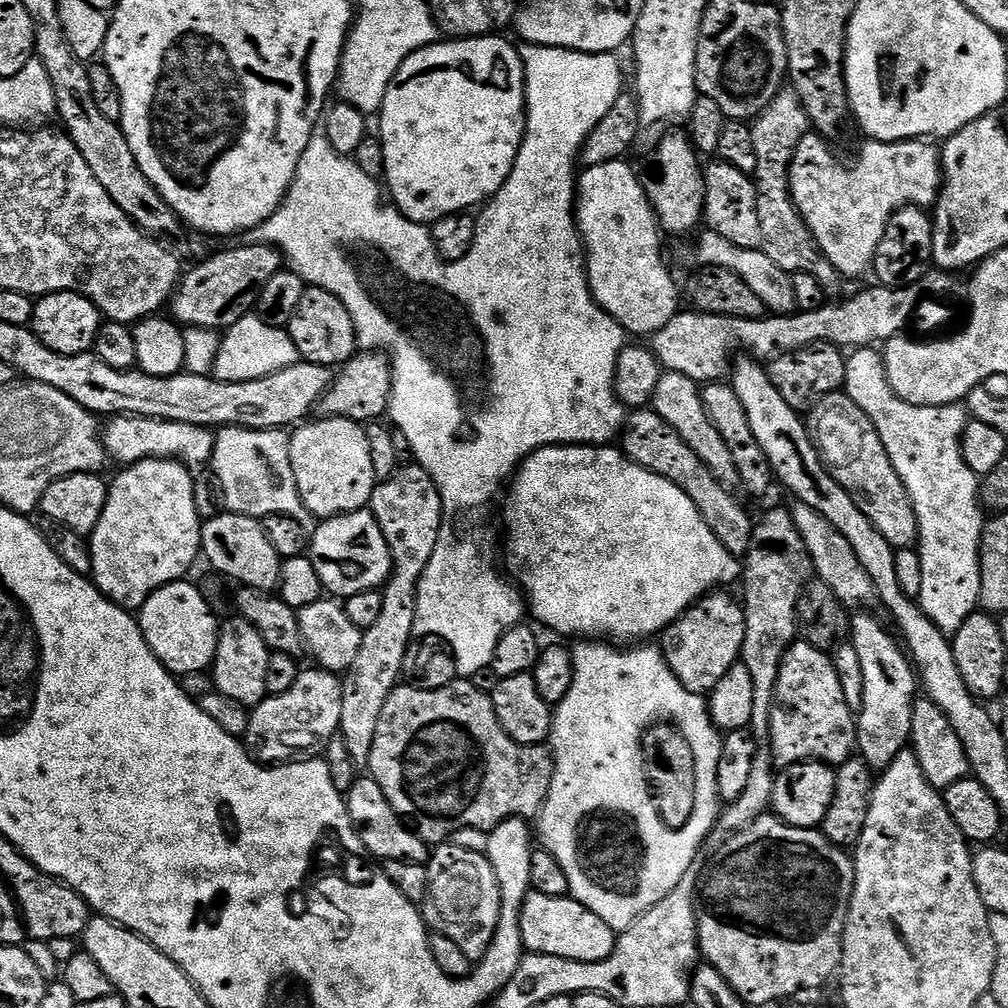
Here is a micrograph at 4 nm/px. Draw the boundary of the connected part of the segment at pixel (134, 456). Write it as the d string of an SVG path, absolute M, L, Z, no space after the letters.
M114 416L103 425L102 439L106 452L120 463L120 466L137 464L139 460L163 460L178 458L185 466L207 465L215 448L215 435L202 426L190 426L169 420L151 420L141 416Z

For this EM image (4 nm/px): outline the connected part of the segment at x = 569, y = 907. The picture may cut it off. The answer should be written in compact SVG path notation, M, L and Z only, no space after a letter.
M529 891L520 911L522 942L529 953L550 954L578 962L602 962L616 945L617 929L606 926L598 914L572 899L571 895L550 898L550 894Z

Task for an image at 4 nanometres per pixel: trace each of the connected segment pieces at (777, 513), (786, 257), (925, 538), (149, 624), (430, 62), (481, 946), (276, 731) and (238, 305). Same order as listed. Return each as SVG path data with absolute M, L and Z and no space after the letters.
M787 507L770 509L753 527L748 555L742 560L746 638L740 654L754 682L754 714L750 731L760 742L768 739L770 710L780 663L798 636L796 607L813 576L812 559L806 550L806 542L802 542L802 534L798 534L794 526L791 511Z
M792 90L780 91L772 99L770 106L766 106L763 114L751 121L750 127L754 134L754 151L758 158L754 179L758 198L758 222L762 222L760 248L773 262L785 265L789 272L810 274L810 278L818 281L825 297L839 297L839 292L846 284L845 277L841 276L838 270L834 270L826 254L822 254L814 234L810 234L790 194L790 166L794 150L798 150L798 142L802 142L804 135L810 131L808 115L799 96Z
M857 347L846 359L846 378L843 391L850 399L858 402L862 410L874 422L886 454L910 494L914 514L918 518L918 551L922 558L922 590L918 597L920 609L928 615L944 635L951 638L956 631L980 608L980 539L984 533L986 512L980 502L981 477L966 466L962 458L960 439L969 422L967 407L963 403L943 404L942 406L914 406L892 394L888 385L888 375L884 373L884 357L875 347Z
M177 582L162 586L154 594L148 596L147 602L138 609L138 623L150 650L158 657L165 668L177 677L195 672L208 672L216 657L216 647L220 637L220 624L218 617L212 612L205 598L195 583Z
M503 35L448 38L443 42L419 48L414 54L410 54L410 58L406 58L406 62L402 62L398 74L394 74L394 78L386 90L386 98L382 102L378 113L378 119L380 119L378 139L384 147L383 179L385 181L388 180L388 188L392 191L391 203L399 208L409 220L430 226L434 221L440 220L444 216L475 209L475 204L477 206L483 205L491 200L506 182L506 178L518 158L518 150L524 141L524 127L528 121L528 109L526 108L526 98L524 97L524 63L517 45L515 43L512 45L510 41L503 40L500 36Z
M445 842L431 853L426 867L428 893L422 905L425 925L432 932L446 934L466 953L466 958L479 962L492 944L500 921L498 878L487 855Z
M301 671L285 693L267 695L251 709L246 747L255 759L268 766L287 764L301 754L316 754L340 732L342 722L342 680L335 672Z
M251 242L241 248L228 248L225 252L216 252L209 260L201 262L197 268L183 273L180 283L171 301L171 315L176 324L185 329L211 328L227 330L256 307L262 286L282 271L282 257L268 244Z

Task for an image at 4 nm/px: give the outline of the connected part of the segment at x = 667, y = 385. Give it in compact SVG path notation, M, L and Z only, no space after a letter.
M664 372L652 395L650 407L684 439L686 446L690 446L690 450L694 450L694 454L698 454L698 458L702 458L702 462L708 467L710 474L714 474L714 478L718 478L720 484L739 485L740 479L738 470L734 466L734 457L730 455L726 442L722 442L722 434L718 434L714 422L710 422L710 418L706 414L706 406L700 397L701 391L701 385L686 378L686 374Z

